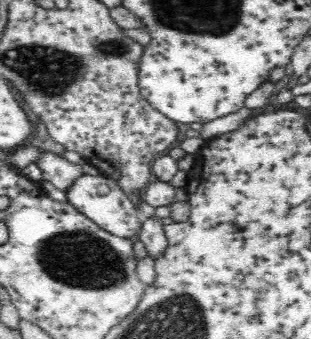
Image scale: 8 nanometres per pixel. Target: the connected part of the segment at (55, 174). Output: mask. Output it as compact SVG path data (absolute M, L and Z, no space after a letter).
M40 150L37 155L39 158L34 158L32 162L40 170L41 178L52 183L57 189L65 191L74 179L82 175L82 164L75 164L64 156Z

